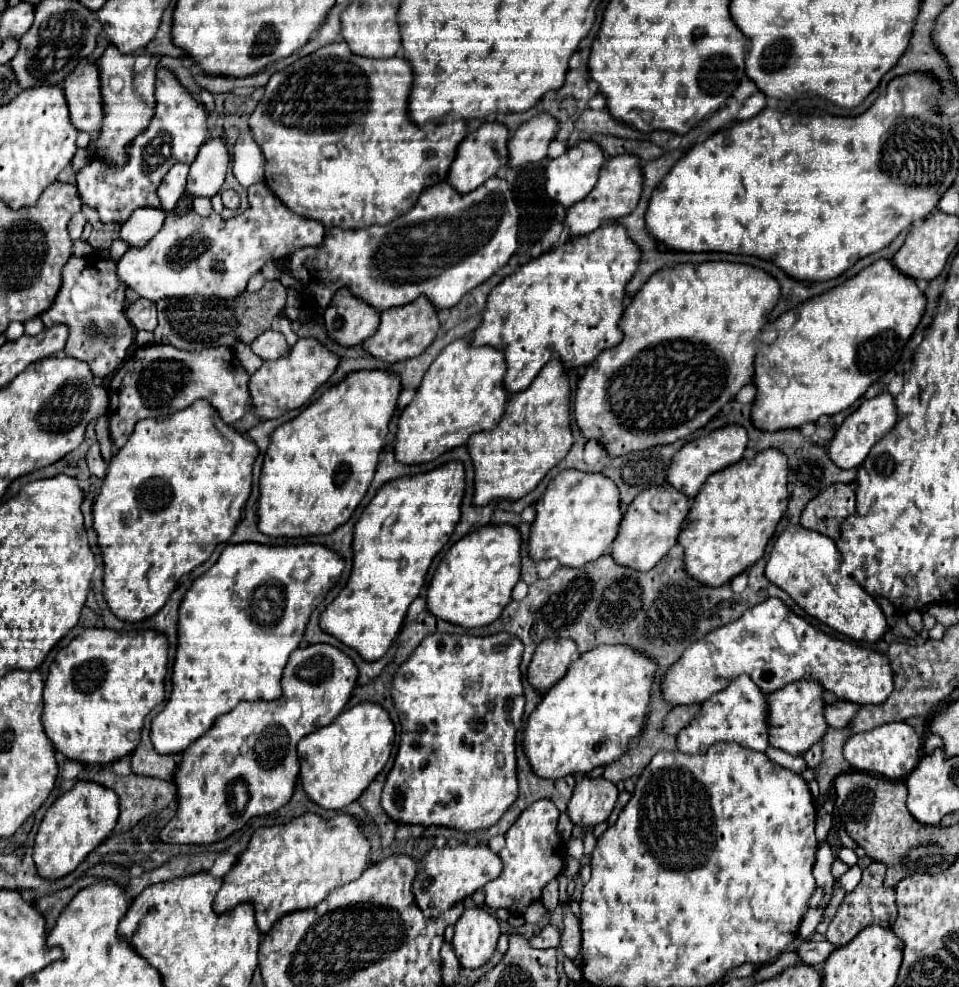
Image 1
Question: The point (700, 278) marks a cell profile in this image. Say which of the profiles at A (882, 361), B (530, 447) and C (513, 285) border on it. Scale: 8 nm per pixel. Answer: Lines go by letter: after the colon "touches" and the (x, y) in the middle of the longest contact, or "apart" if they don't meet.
A: touches (753, 361)
B: touches (571, 406)
C: touches (611, 346)

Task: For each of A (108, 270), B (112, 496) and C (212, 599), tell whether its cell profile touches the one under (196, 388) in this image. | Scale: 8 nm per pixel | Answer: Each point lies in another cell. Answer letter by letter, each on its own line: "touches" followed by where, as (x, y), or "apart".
A: touches (124, 360)
B: touches (176, 412)
C: apart

